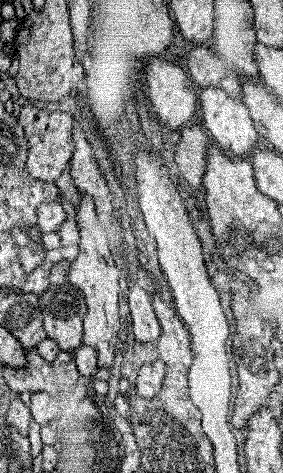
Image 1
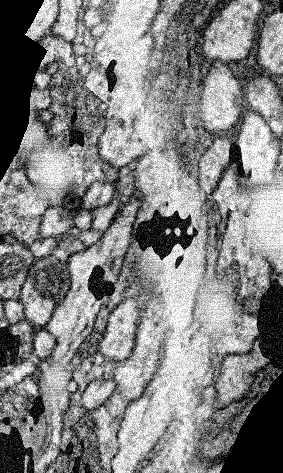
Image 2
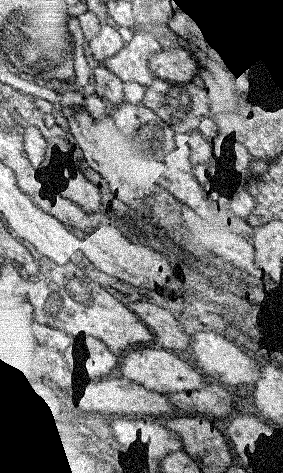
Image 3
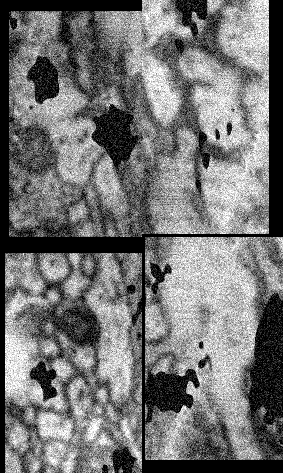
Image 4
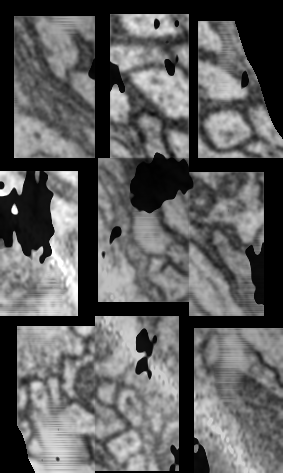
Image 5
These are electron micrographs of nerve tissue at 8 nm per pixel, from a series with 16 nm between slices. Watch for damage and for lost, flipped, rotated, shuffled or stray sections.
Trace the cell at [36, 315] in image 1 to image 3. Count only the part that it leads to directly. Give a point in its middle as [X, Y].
[181, 108]

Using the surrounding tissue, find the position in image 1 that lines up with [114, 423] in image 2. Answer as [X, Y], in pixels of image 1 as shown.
[184, 393]

